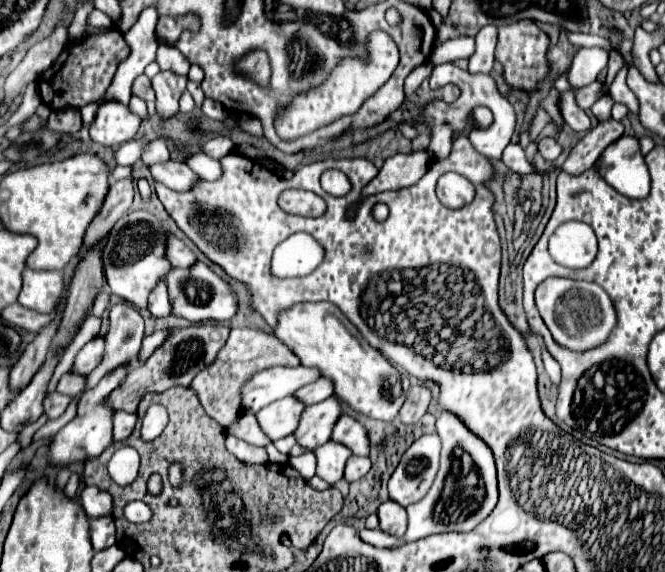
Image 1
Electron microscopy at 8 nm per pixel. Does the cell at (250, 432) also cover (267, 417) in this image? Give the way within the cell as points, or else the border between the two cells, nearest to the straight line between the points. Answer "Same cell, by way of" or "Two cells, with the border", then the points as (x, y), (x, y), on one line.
Two cells, with the border (256, 414), (256, 419), (259, 423), (259, 426), (261, 427), (262, 433), (265, 433), (266, 437), (268, 437), (268, 439), (271, 440), (272, 443)

